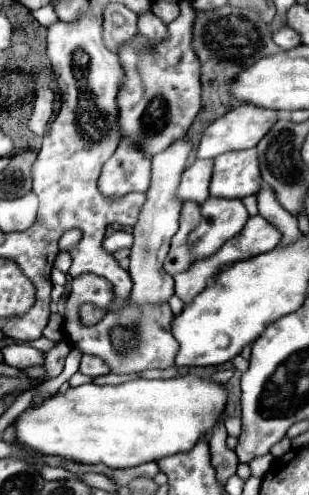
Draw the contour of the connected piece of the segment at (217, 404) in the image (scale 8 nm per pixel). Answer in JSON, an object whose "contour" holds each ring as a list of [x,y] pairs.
{"contour":[[[193,374],[175,376],[169,380],[129,380],[119,386],[95,386],[85,384],[79,388],[69,388],[63,394],[55,394],[37,408],[27,408],[17,420],[17,436],[29,448],[75,460],[81,464],[105,464],[109,468],[135,468],[145,462],[157,462],[165,456],[179,452],[189,452],[205,434],[211,434],[213,428],[221,422],[227,408],[227,388],[203,380]]]}

